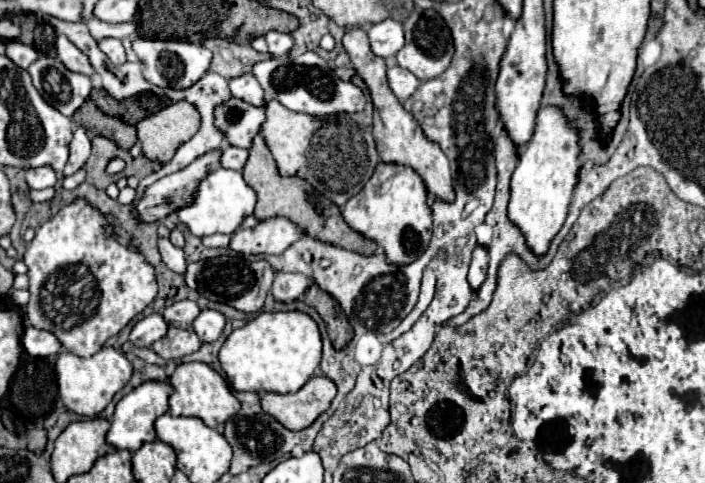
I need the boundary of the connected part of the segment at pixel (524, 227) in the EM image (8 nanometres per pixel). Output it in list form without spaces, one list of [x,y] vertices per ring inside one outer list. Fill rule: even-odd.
[[[542,105],[536,119],[536,129],[526,143],[520,163],[512,175],[512,195],[508,205],[508,217],[520,227],[528,241],[528,247],[536,255],[544,255],[552,237],[560,231],[566,221],[568,205],[572,201],[572,191],[578,183],[578,161],[580,161],[580,135],[578,129],[570,125],[570,119],[560,107]]]

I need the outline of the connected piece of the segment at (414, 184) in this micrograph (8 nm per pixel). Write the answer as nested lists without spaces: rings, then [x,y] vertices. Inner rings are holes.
[[[378,163],[364,189],[342,207],[342,217],[354,231],[382,245],[388,263],[402,267],[416,261],[428,249],[432,215],[426,199],[426,185],[412,167]]]

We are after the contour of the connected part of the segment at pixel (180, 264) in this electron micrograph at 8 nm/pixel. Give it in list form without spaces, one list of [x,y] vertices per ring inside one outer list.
[[[158,239],[158,247],[160,247],[160,255],[162,255],[162,261],[168,269],[172,269],[174,273],[180,273],[184,275],[186,273],[186,259],[184,259],[184,251],[174,247],[170,243],[170,239]]]

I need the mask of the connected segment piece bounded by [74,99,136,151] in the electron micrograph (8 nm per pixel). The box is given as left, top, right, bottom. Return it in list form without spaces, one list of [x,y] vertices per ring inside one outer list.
[[[86,99],[86,103],[74,113],[74,121],[76,121],[76,125],[84,127],[86,131],[114,141],[124,151],[128,151],[136,143],[136,129],[116,117],[102,113],[92,103],[92,99]]]

